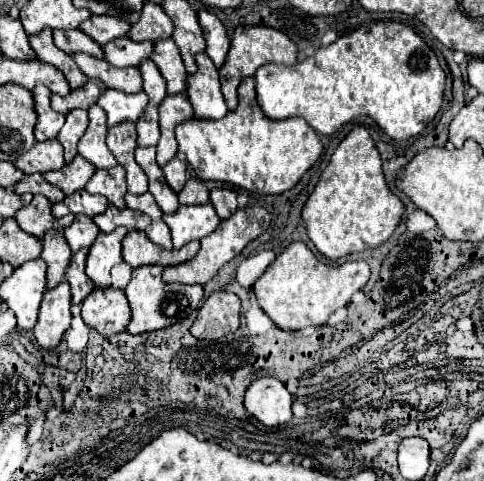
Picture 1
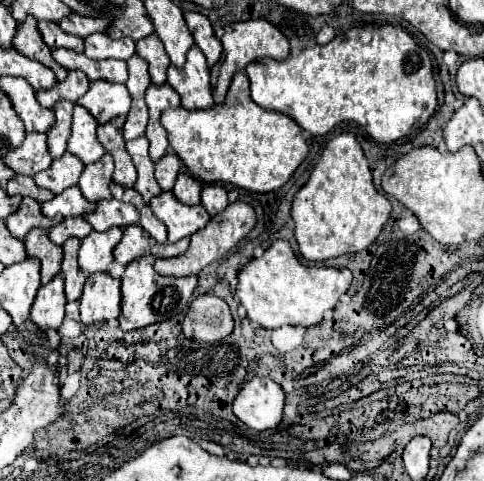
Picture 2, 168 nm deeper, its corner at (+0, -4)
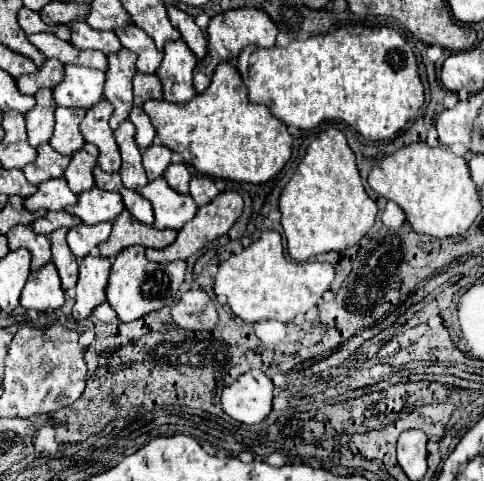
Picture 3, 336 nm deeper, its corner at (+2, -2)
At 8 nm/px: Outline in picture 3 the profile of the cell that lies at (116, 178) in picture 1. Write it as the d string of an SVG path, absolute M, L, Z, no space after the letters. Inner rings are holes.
M85 143L85 147L71 157L71 163L65 171L65 179L73 193L79 195L79 193L95 187L93 169L99 165L97 157L99 157L99 149L91 143Z

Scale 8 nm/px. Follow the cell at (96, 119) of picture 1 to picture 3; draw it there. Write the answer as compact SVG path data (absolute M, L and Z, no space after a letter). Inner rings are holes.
M59 107L55 111L55 133L49 141L49 145L63 153L71 155L75 149L83 149L85 141L83 135L79 133L79 121L83 121L83 109L69 109L69 107Z

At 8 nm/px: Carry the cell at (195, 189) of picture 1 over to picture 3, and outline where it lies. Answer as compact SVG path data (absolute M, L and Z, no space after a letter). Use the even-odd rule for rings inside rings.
M173 163L173 165L169 165L167 171L165 171L165 179L171 185L171 189L175 189L177 193L183 193L183 195L189 193L191 173L185 167L185 163Z

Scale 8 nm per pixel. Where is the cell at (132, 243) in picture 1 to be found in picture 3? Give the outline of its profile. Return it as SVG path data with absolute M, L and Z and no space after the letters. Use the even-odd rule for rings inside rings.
M123 211L113 221L111 237L107 241L103 241L103 245L99 245L99 253L101 253L101 257L111 259L111 257L117 257L123 249L127 249L131 245L165 249L167 245L171 245L175 241L175 237L177 237L177 233L173 229L157 231L155 227L141 225L139 221L135 221L135 217L131 217L131 213Z

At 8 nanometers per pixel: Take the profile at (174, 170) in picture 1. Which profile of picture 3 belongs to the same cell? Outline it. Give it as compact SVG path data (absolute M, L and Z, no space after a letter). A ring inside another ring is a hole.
M153 143L151 147L147 147L143 151L143 167L147 171L149 181L163 177L167 165L171 165L171 155L173 155L171 149L167 149L165 145L159 145L159 143Z

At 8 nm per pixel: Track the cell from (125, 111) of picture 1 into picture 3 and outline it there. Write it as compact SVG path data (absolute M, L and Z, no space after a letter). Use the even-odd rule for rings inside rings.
M65 65L65 79L53 89L55 103L61 107L91 109L97 101L103 101L105 73L89 67Z

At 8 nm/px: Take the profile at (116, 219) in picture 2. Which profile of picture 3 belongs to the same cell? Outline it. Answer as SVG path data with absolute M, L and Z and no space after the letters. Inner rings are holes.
M99 187L79 195L79 203L67 209L71 215L77 215L85 225L97 225L103 221L113 221L123 211L123 197L119 193L109 193Z

